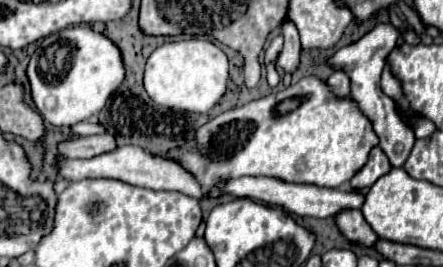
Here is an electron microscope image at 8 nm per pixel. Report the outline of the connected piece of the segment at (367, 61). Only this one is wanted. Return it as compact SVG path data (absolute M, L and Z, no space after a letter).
M377 24L359 42L337 50L335 56L329 60L333 68L345 70L347 76L351 78L351 98L357 100L361 112L365 112L365 116L369 116L369 120L373 120L373 128L379 136L379 146L387 154L393 168L403 166L403 162L407 160L407 156L415 144L413 128L409 124L405 124L405 120L399 116L399 112L395 108L395 102L389 96L385 96L379 86L381 70L387 62L387 56L393 52L397 38L399 38L399 32L391 24Z

